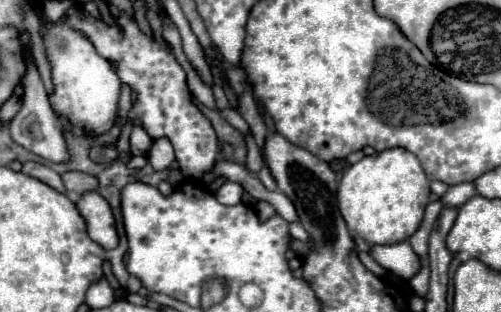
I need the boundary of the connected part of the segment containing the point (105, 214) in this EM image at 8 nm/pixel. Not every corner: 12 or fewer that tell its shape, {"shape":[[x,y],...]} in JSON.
{"shape":[[96,191],[76,203],[88,235],[104,249],[118,247],[108,201]]}

